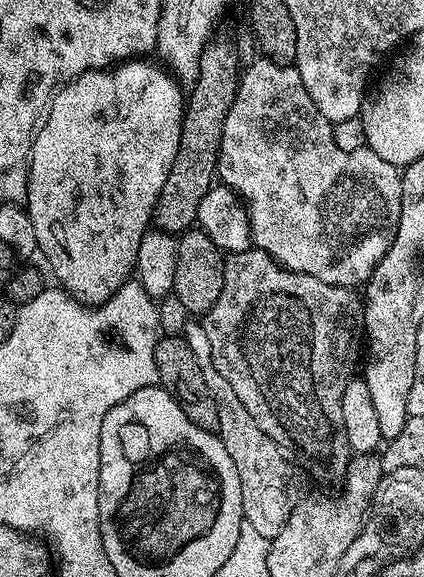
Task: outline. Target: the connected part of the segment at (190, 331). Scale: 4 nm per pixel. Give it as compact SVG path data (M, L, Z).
M188 321L182 328L182 334L186 345L190 345L190 350L194 352L194 357L198 357L198 369L202 369L202 377L210 389L210 393L216 402L218 409L218 432L222 445L226 445L226 453L230 453L230 461L234 461L234 469L238 469L238 481L242 485L242 509L244 510L244 522L254 525L262 537L272 540L282 533L282 525L290 517L290 513L300 504L302 492L300 492L300 475L301 472L291 467L286 460L280 459L282 448L246 413L242 401L230 389L226 377L218 373L218 369L212 360L212 350L210 341L206 341L206 329L203 322Z

